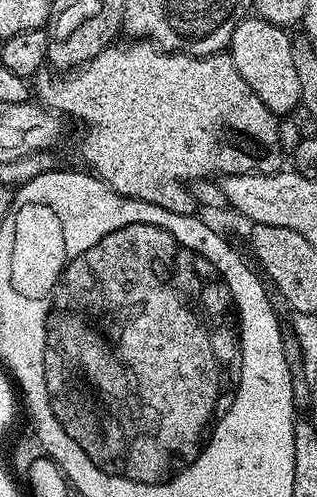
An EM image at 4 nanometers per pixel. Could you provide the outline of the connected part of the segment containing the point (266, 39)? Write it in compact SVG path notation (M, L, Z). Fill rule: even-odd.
M247 17L236 25L230 38L228 54L236 65L236 70L244 81L248 81L252 93L268 105L268 109L279 117L289 116L290 111L298 111L300 97L300 80L296 74L296 64L292 62L292 35L285 26L269 23L264 18Z

